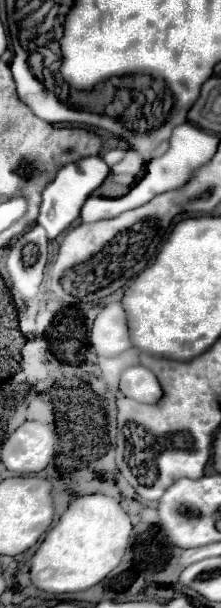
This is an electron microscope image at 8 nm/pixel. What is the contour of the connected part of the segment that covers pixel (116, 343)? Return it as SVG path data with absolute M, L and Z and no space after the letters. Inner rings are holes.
M111 302L101 310L93 324L91 344L99 356L117 356L131 348L127 318L121 302Z

